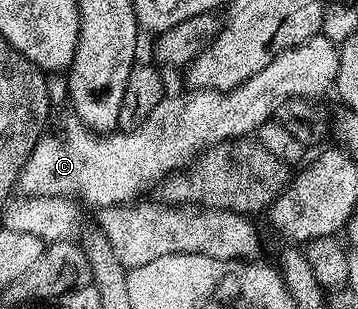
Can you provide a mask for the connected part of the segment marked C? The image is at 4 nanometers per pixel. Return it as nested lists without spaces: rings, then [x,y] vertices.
[[[318,34],[303,42],[297,48],[283,50],[271,62],[271,66],[263,66],[259,74],[255,74],[241,84],[238,88],[232,88],[230,92],[212,92],[209,89],[185,90],[182,96],[166,95],[164,100],[151,110],[151,118],[147,118],[138,126],[128,130],[117,130],[112,134],[102,134],[80,122],[72,122],[58,136],[46,134],[35,146],[35,150],[27,158],[27,162],[21,171],[19,181],[22,193],[37,193],[43,196],[63,196],[66,198],[78,198],[89,204],[94,204],[97,210],[125,206],[136,201],[140,192],[145,192],[154,187],[155,182],[160,182],[166,176],[186,164],[192,164],[201,153],[207,149],[221,144],[224,140],[235,140],[238,136],[248,136],[256,133],[276,113],[277,107],[296,96],[306,98],[321,98],[325,91],[332,89],[337,82],[337,75],[341,66],[341,49],[335,43]]]

